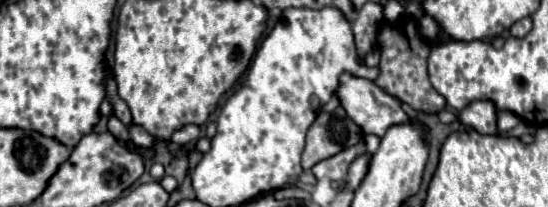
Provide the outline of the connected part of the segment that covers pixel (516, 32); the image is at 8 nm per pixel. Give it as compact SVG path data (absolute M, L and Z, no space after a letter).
M531 17L519 19L519 21L511 27L511 35L513 35L513 37L525 37L529 31L531 31Z

